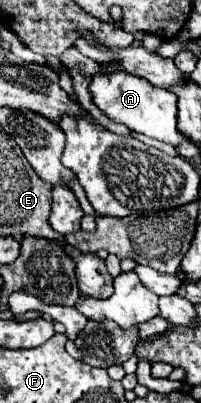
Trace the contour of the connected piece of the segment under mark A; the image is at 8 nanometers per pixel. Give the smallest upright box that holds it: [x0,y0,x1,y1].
[90,70,184,146]

